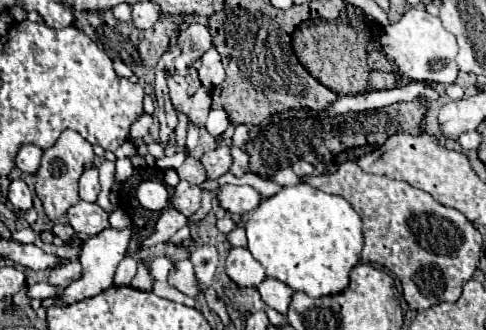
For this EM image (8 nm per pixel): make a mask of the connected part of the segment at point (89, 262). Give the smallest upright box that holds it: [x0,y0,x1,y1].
[63,227,133,304]

